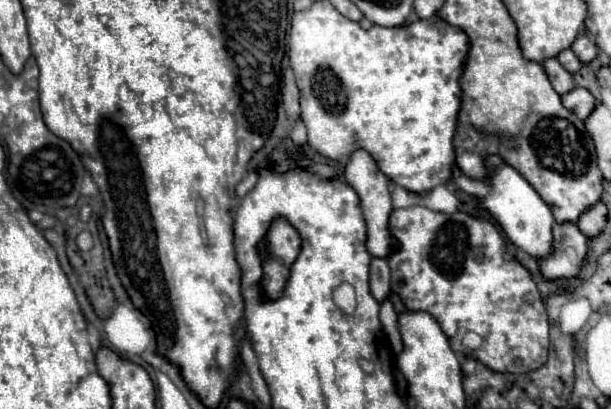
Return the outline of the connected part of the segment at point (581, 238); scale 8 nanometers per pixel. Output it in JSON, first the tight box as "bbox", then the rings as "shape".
{"bbox":[540,224,588,280],"shape":[[[554,224],[554,252],[546,260],[540,260],[540,270],[548,280],[556,278],[576,278],[580,274],[582,262],[588,252],[588,238],[578,230],[576,224]]]}

